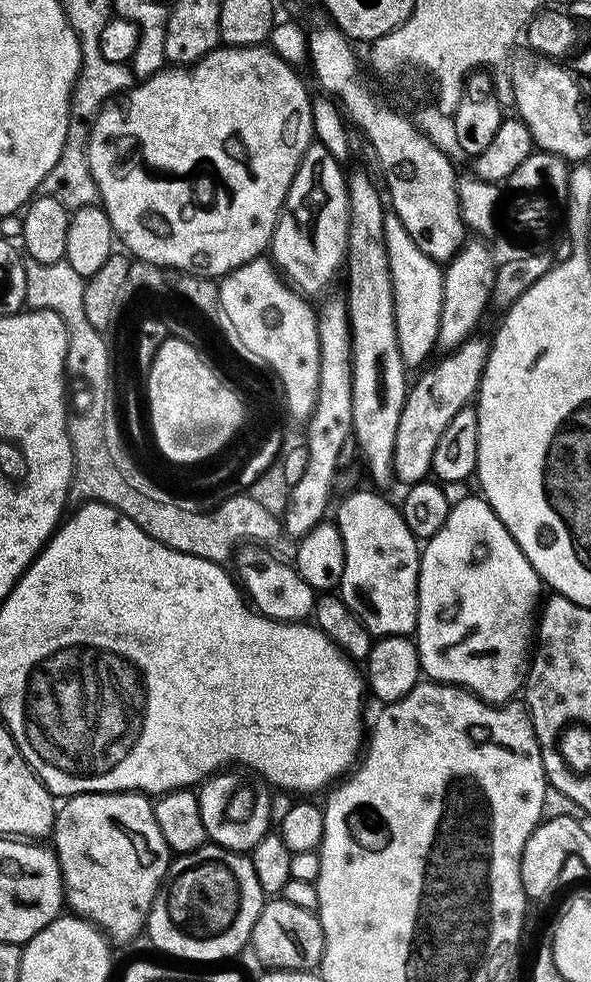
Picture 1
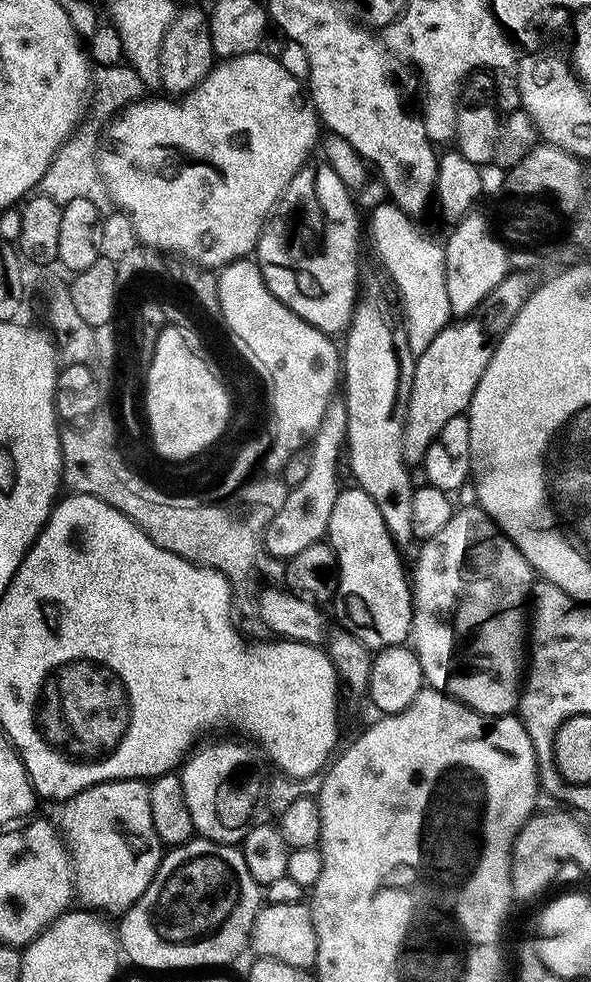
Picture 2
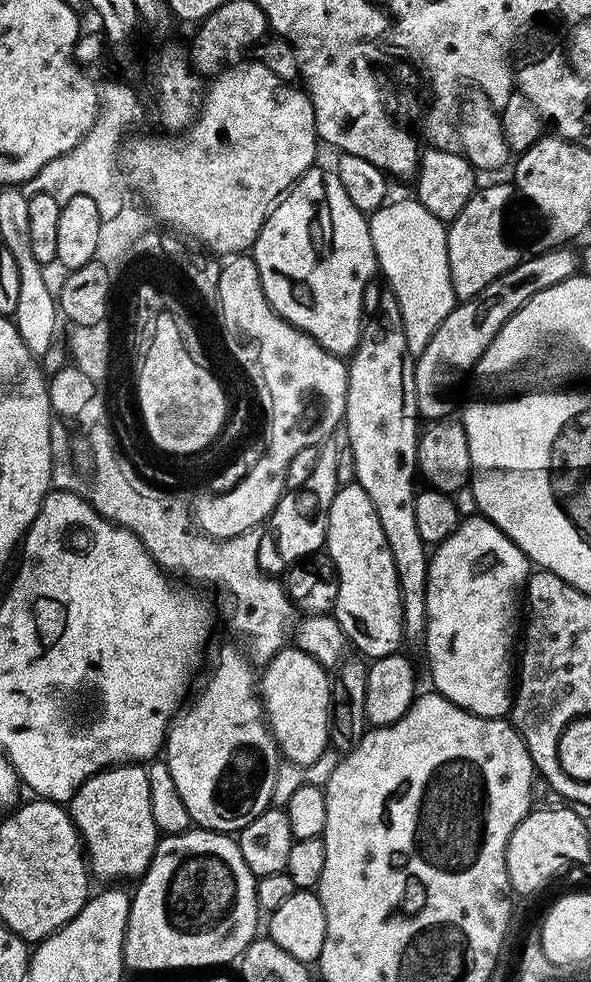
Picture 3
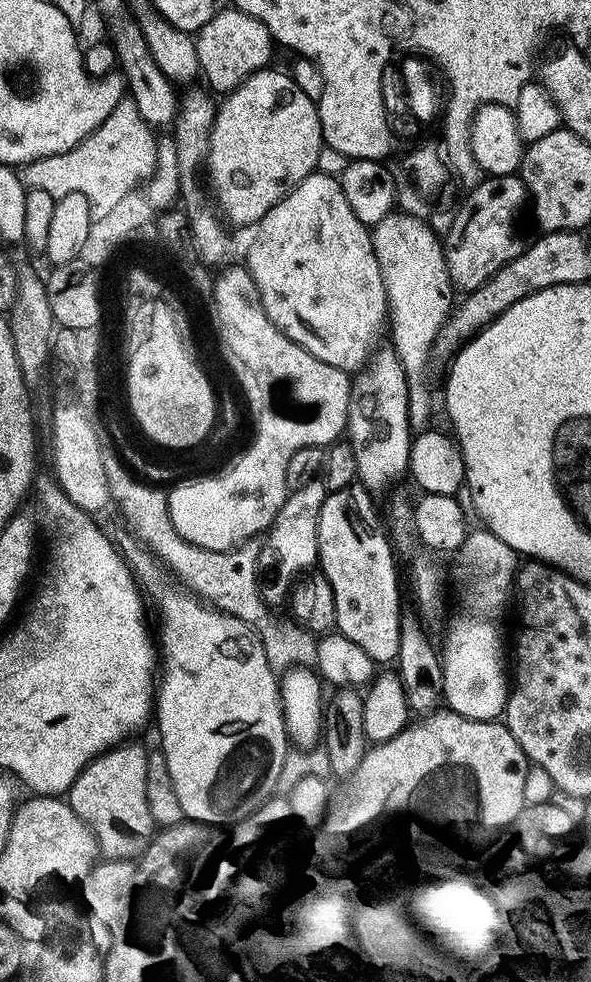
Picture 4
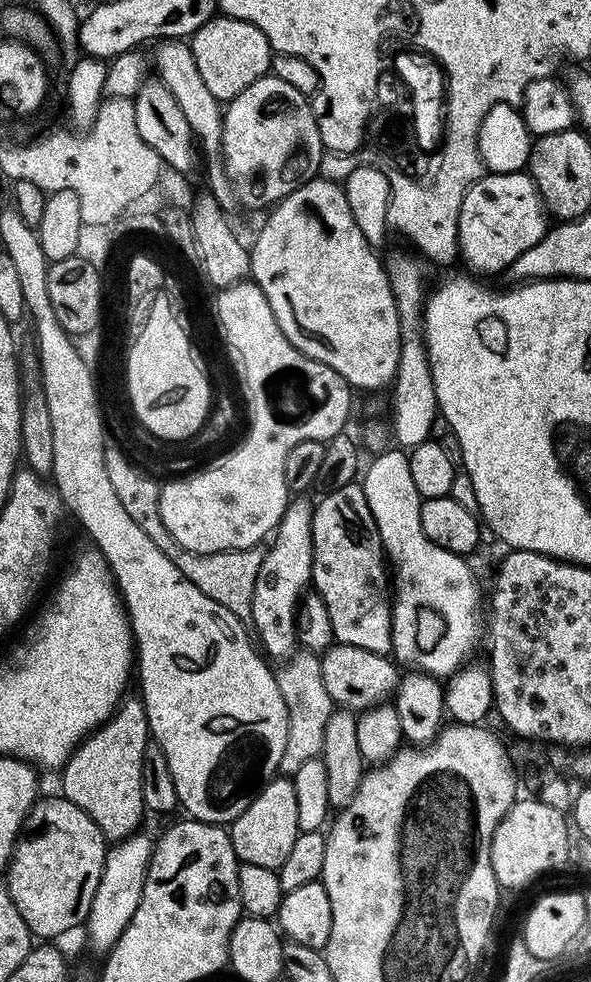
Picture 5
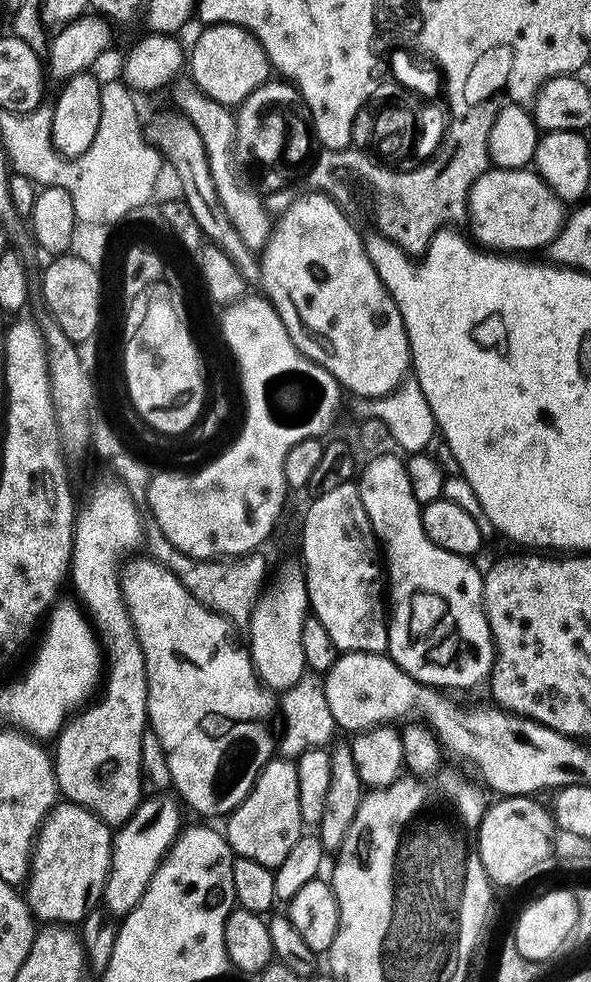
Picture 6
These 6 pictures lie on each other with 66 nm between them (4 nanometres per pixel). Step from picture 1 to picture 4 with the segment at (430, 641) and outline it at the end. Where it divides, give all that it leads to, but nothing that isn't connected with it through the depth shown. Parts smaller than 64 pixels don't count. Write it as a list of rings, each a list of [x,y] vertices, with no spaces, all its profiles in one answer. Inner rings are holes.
[[[487,530],[469,531],[468,537],[462,542],[462,546],[454,553],[456,560],[452,564],[452,580],[456,583],[456,596],[460,601],[456,604],[456,617],[452,620],[452,633],[448,636],[448,653],[445,651],[442,656],[444,666],[444,694],[442,697],[443,703],[449,709],[458,714],[462,714],[471,720],[496,720],[503,717],[504,708],[508,705],[508,693],[510,691],[510,676],[506,671],[506,644],[500,641],[500,623],[504,620],[504,607],[509,607],[510,604],[510,589],[513,587],[516,579],[516,569],[518,567],[518,553],[510,546],[506,546],[506,542],[502,542],[502,538],[498,538]]]

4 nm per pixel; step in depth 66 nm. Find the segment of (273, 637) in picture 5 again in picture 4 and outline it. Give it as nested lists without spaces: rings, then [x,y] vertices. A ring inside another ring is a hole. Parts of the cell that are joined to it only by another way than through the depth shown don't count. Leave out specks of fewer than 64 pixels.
[[[323,479],[306,482],[296,492],[289,492],[284,505],[278,510],[272,527],[266,533],[268,545],[258,552],[259,589],[261,598],[269,606],[283,605],[294,581],[320,559],[318,554],[318,518],[322,514],[322,502],[328,496]]]

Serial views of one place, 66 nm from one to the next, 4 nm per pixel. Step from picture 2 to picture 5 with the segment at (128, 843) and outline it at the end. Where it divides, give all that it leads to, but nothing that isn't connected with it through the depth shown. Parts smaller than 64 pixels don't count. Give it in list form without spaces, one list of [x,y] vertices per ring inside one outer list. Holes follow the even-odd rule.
[[[139,698],[125,699],[105,724],[99,725],[91,736],[85,736],[80,745],[72,751],[72,757],[64,763],[60,784],[64,787],[62,796],[81,807],[97,824],[109,841],[119,842],[125,836],[137,835],[140,819],[146,816],[142,798],[142,762],[146,746],[150,742],[148,719],[144,713],[144,701]]]

